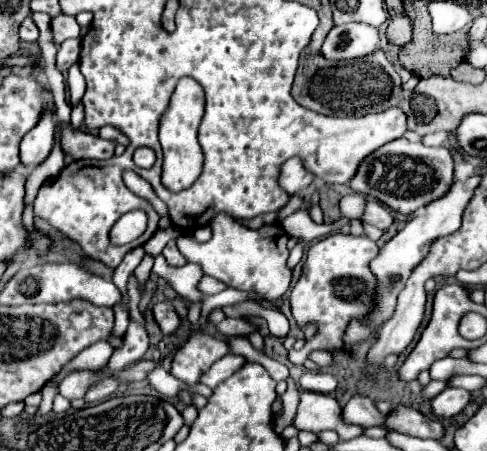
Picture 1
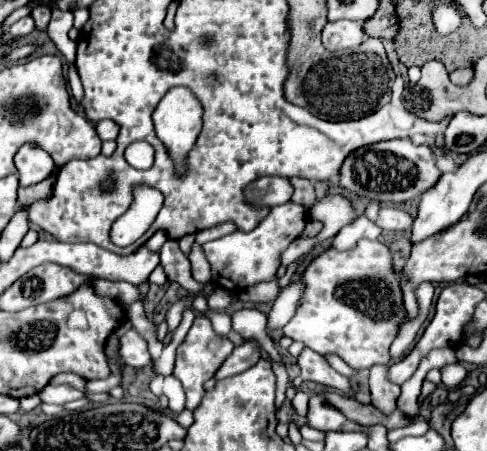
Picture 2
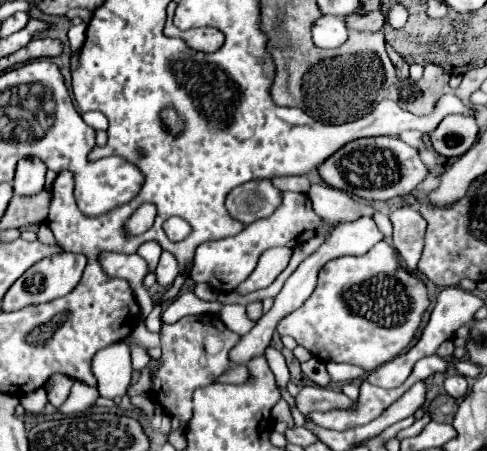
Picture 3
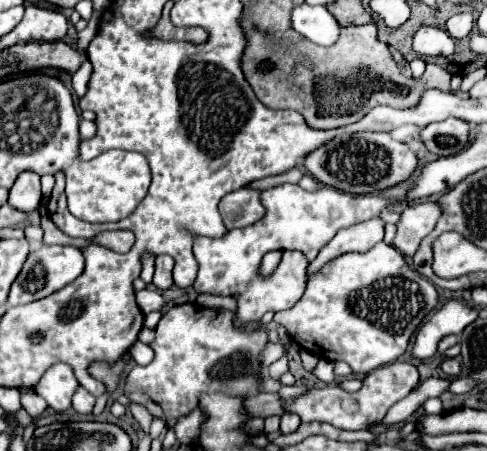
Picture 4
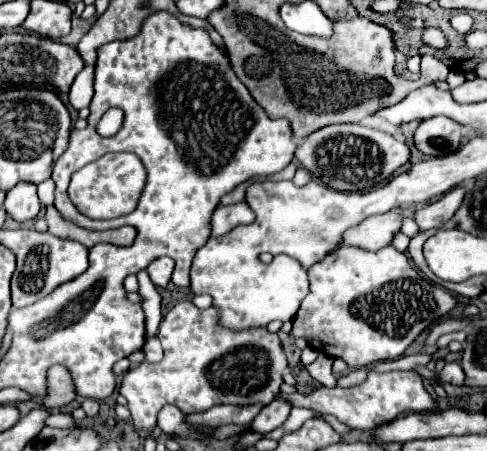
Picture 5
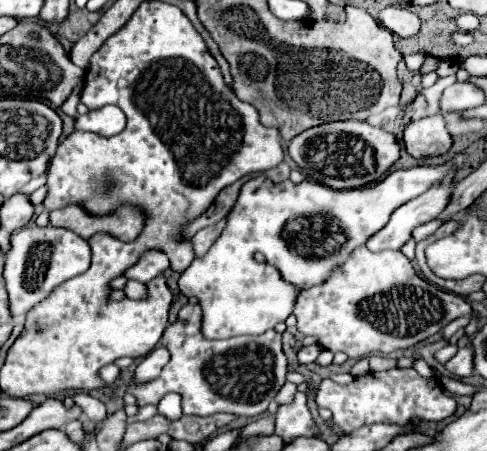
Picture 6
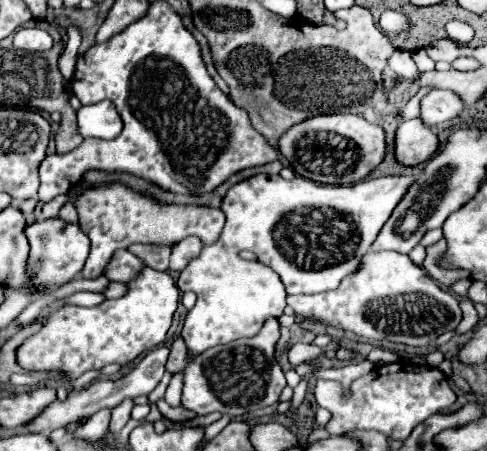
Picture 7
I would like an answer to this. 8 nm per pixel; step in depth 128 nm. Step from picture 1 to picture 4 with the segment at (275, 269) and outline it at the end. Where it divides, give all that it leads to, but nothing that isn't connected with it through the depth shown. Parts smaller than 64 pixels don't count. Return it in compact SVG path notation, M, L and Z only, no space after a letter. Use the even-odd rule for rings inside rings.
M282 184L262 192L266 202L266 216L252 226L230 230L222 238L194 238L193 253L200 264L194 280L196 292L208 292L218 296L234 296L238 300L238 318L242 322L260 320L268 310L288 310L300 300L306 288L308 260L314 260L324 244L328 244L340 228L356 222L364 222L388 208L390 202L372 194L352 196L330 186L322 186L316 192L306 192L296 184ZM270 250L283 251L280 266L270 278L258 274L260 258Z

